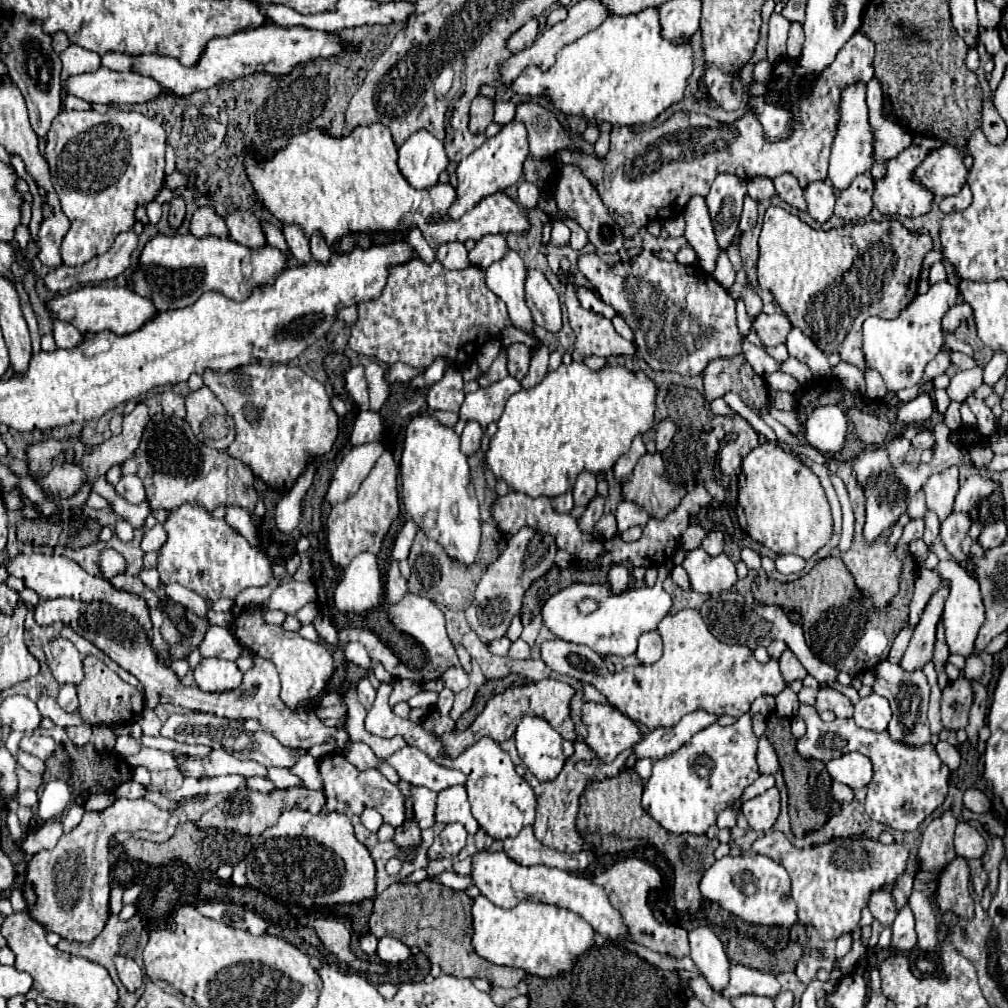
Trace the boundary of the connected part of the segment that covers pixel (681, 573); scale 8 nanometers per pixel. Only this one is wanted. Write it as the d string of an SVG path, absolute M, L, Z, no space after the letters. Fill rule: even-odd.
M675 565L673 571L671 571L671 577L673 577L673 581L675 581L681 589L685 589L685 591L689 589L689 577L687 577L683 565Z

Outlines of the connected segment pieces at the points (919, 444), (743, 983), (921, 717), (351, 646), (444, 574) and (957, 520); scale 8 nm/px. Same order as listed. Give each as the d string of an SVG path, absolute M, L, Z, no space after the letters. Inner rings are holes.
M923 429L923 431L919 431L919 433L913 437L911 445L913 445L915 449L919 449L919 451L925 451L925 449L931 449L931 447L935 445L935 437L933 437L931 431Z
M731 965L729 967L729 985L721 991L723 997L733 999L745 993L753 993L753 995L767 995L767 997L777 997L779 993L779 983L775 979L773 973L765 973L765 971L757 971L745 965Z
M881 659L875 665L875 685L873 691L877 695L887 697L893 709L893 719L889 721L889 735L895 741L903 741L909 745L923 745L929 743L931 731L927 723L927 705L929 705L929 683L923 671L905 671L901 669L901 663L891 663L889 659Z
M348 642L341 643L341 645L347 661L366 669L368 671L368 677L371 680L371 683L373 683L373 687L377 689L377 687L379 687L379 681L370 673L372 671L371 659L363 644L360 642Z
M421 531L417 533L415 543L411 547L409 563L411 563L409 591L415 595L421 595L421 597L429 597L431 601L441 603L453 611L463 611L465 607L471 605L477 583L483 575L483 565L479 565L479 563L461 565L459 561L453 561L453 557L449 557L445 553L445 549L441 549L441 545L437 545L437 541L425 537Z
M951 513L943 523L941 523L941 539L947 547L947 551L961 563L965 569L971 569L971 563L965 559L961 553L961 539L969 533L971 527L971 517L967 513ZM967 561L967 563L965 563Z

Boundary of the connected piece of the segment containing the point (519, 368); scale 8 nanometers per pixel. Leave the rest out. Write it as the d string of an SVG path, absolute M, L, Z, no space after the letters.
M515 343L511 347L507 347L507 357L509 357L509 375L513 375L515 379L523 379L525 373L527 373L527 367L529 367L529 359L531 359L531 353L525 345L521 343Z

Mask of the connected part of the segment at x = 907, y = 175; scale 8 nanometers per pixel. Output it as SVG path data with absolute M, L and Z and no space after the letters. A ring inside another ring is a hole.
M913 135L911 145L905 151L901 151L897 157L887 161L887 173L881 179L873 179L873 183L875 183L873 207L887 217L921 217L921 215L927 215L931 211L935 195L925 185L913 181L915 179L915 167L921 165L925 161L925 157L941 145L943 145L943 141L939 137Z

